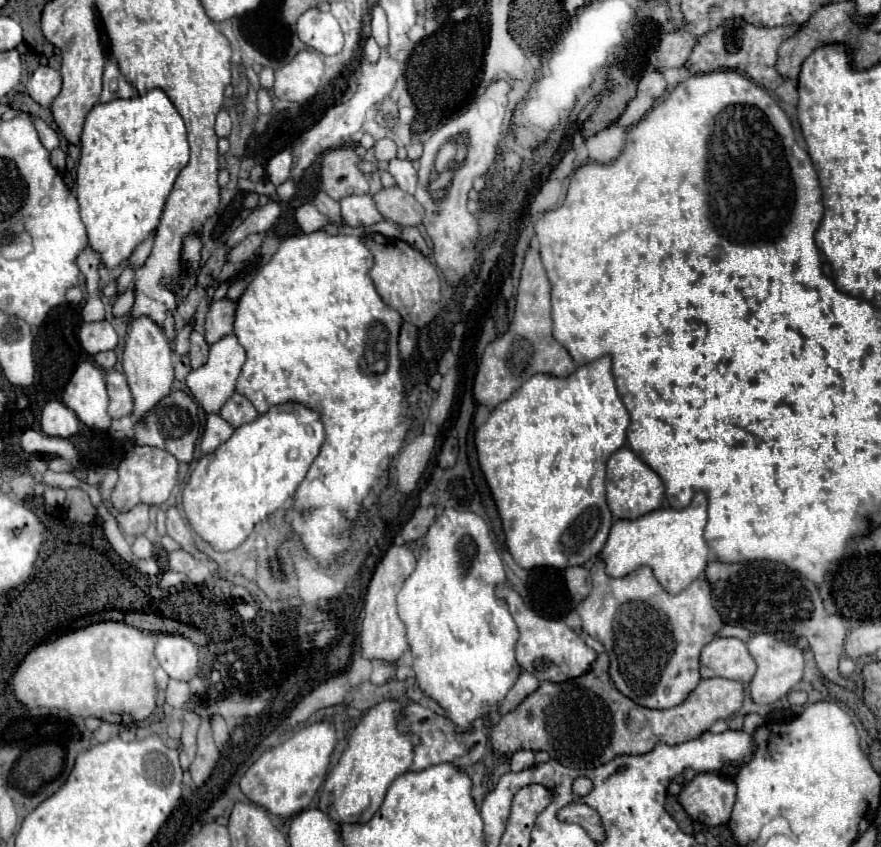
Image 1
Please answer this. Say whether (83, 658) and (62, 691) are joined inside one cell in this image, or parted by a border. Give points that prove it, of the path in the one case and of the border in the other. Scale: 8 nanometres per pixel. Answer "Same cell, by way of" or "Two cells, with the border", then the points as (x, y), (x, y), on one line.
Same cell, by way of (75, 691)

